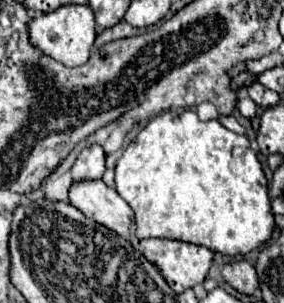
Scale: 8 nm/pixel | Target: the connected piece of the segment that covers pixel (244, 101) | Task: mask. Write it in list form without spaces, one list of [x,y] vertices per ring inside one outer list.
[[[242,89],[240,93],[238,93],[238,101],[236,101],[236,109],[244,115],[244,117],[248,117],[248,119],[252,119],[254,115],[256,115],[256,105],[254,105],[254,101],[246,95],[246,91]]]

